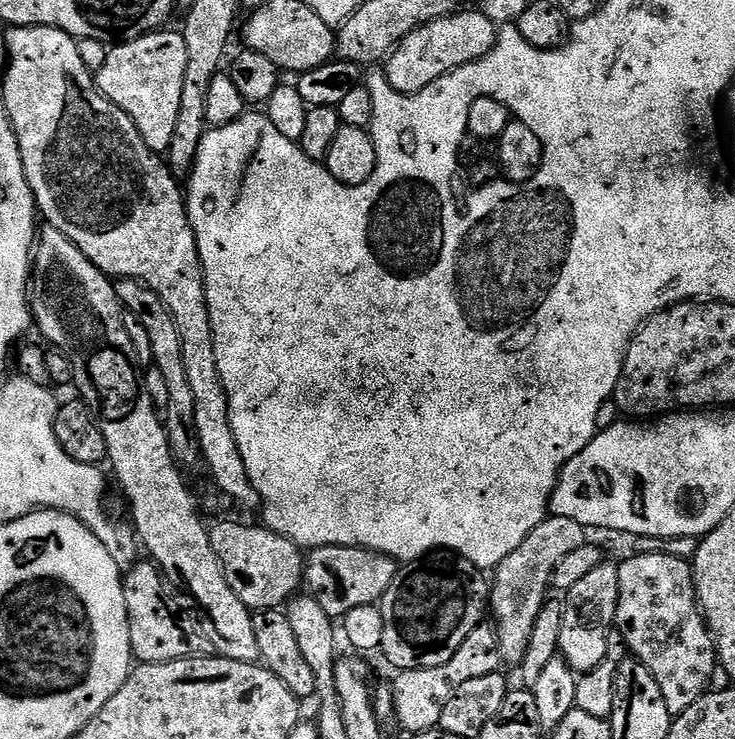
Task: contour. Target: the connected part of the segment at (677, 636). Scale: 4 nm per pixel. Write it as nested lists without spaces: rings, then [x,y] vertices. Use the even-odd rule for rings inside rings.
[[[632,554],[629,560],[619,561],[618,564],[618,610],[616,611],[615,631],[622,634],[624,644],[629,653],[641,664],[650,670],[654,682],[658,682],[658,690],[662,690],[662,698],[666,702],[666,710],[675,718],[682,714],[682,710],[690,710],[698,698],[702,698],[705,692],[709,691],[712,675],[718,672],[718,657],[716,654],[716,644],[712,641],[712,631],[704,620],[704,613],[700,610],[700,600],[696,597],[696,580],[692,577],[691,563],[682,558],[670,558],[670,554]]]

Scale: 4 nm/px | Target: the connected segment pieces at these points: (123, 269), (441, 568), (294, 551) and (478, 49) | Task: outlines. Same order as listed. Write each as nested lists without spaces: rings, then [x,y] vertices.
[[[50,26],[9,27],[7,31],[8,69],[4,72],[2,98],[6,102],[6,110],[10,114],[14,134],[18,138],[26,182],[30,186],[32,196],[36,199],[39,215],[43,219],[45,216],[48,219],[45,221],[51,227],[62,230],[62,234],[66,234],[66,238],[70,238],[70,242],[74,242],[74,246],[78,246],[78,250],[82,250],[82,254],[86,254],[86,258],[90,258],[90,262],[94,262],[94,266],[98,266],[98,270],[121,280],[141,280],[143,284],[150,286],[162,298],[162,302],[168,308],[168,313],[172,315],[178,326],[178,334],[184,343],[182,362],[186,362],[186,378],[190,381],[190,390],[194,394],[194,426],[196,427],[196,437],[200,443],[203,467],[208,467],[208,472],[212,475],[213,482],[220,487],[222,495],[229,496],[230,499],[237,500],[240,504],[253,503],[255,505],[258,497],[250,482],[250,474],[246,474],[246,462],[242,462],[242,454],[238,450],[238,442],[234,438],[234,430],[230,426],[230,410],[228,409],[226,390],[222,386],[222,378],[218,374],[218,358],[214,358],[214,334],[210,326],[210,310],[206,306],[204,271],[200,265],[198,242],[188,217],[188,205],[185,193],[182,191],[181,181],[172,175],[172,169],[168,167],[165,157],[161,153],[152,152],[150,146],[146,146],[146,142],[142,142],[142,134],[138,134],[138,126],[134,126],[134,122],[130,122],[128,115],[118,106],[114,106],[114,102],[107,100],[100,89],[96,87],[95,75],[86,66],[86,62],[82,62],[82,54],[78,54],[78,42],[73,36]]]
[[[447,550],[422,556],[418,560],[409,560],[397,567],[394,582],[390,590],[378,605],[382,614],[382,642],[379,651],[393,664],[393,669],[405,672],[430,666],[443,666],[458,654],[458,646],[470,638],[470,634],[479,624],[485,623],[490,612],[490,580],[474,562],[465,556],[457,556]]]
[[[232,520],[225,524],[213,523],[210,528],[210,542],[214,546],[214,554],[218,554],[218,562],[226,574],[230,590],[238,594],[238,598],[248,609],[283,609],[305,583],[306,556],[300,545],[290,538],[257,524],[235,524]]]
[[[458,10],[453,16],[438,18],[402,38],[388,59],[383,61],[384,77],[394,90],[407,96],[418,94],[418,90],[426,90],[430,82],[438,82],[438,78],[482,58],[495,46],[497,31],[498,25],[478,10]]]

